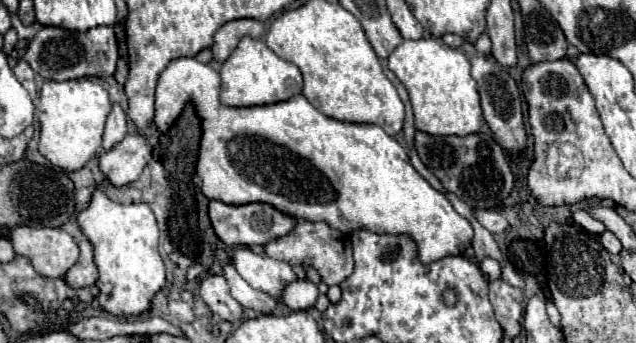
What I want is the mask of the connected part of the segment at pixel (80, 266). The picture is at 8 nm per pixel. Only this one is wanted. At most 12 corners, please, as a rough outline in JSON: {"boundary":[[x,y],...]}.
{"boundary":[[89,240],[79,242],[79,260],[63,276],[71,288],[97,282]]}

